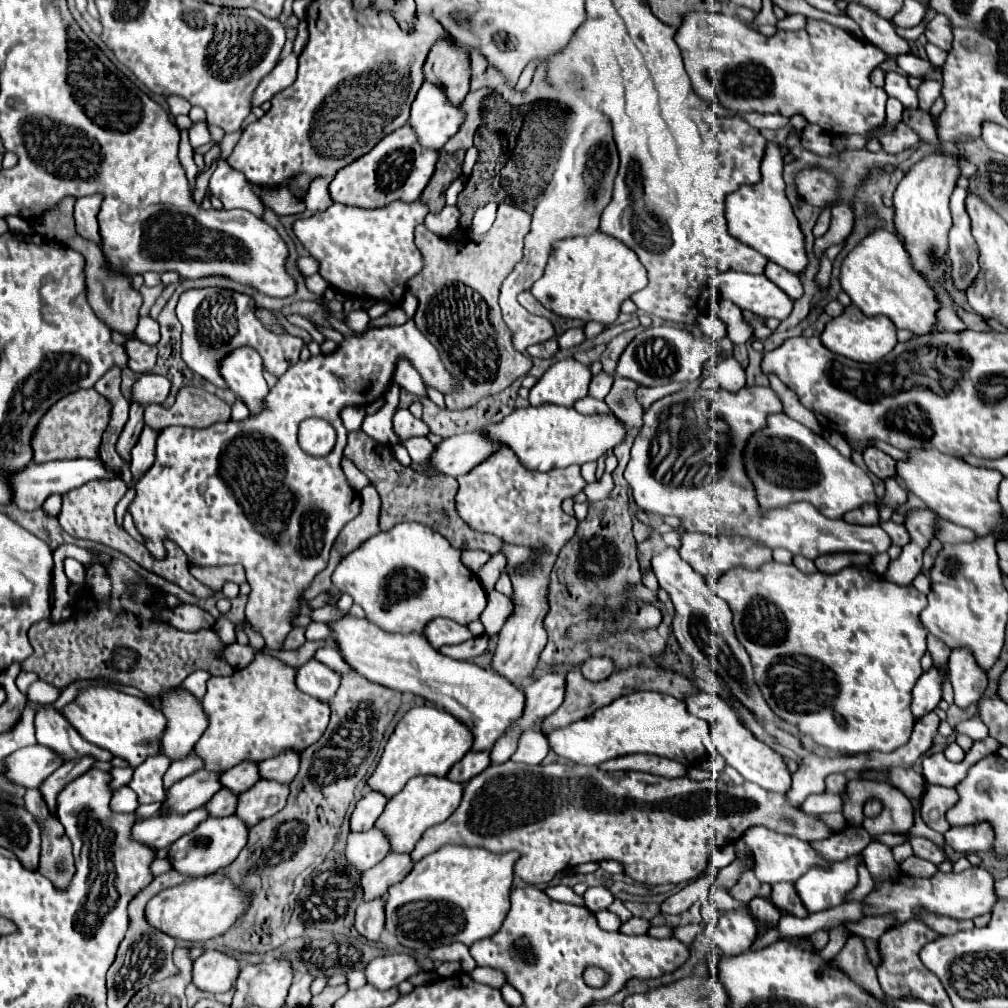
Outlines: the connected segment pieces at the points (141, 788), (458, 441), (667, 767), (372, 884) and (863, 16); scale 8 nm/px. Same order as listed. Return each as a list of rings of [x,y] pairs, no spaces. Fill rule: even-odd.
[[[156,754],[152,758],[146,758],[136,770],[134,778],[128,784],[136,794],[140,804],[150,804],[150,802],[162,802],[166,798],[164,788],[162,788],[162,776],[168,770],[172,760],[166,754]]]
[[[478,432],[458,434],[442,440],[436,446],[432,452],[432,466],[436,474],[458,478],[462,474],[468,474],[468,470],[472,470],[488,454],[496,452],[496,448],[502,446],[492,446],[492,442]]]
[[[630,754],[630,756],[620,756],[614,760],[608,760],[600,764],[602,770],[614,772],[614,770],[640,770],[648,774],[658,774],[664,778],[682,778],[688,774],[688,768],[680,762],[674,762],[670,758],[660,758],[660,756],[650,756],[650,754]]]
[[[390,852],[372,870],[366,870],[362,874],[364,900],[374,900],[374,898],[386,894],[392,884],[398,884],[400,880],[404,880],[412,872],[414,864],[416,862],[410,858],[410,854]]]
[[[850,2],[846,12],[862,28],[866,40],[882,48],[886,54],[910,54],[912,52],[910,44],[894,32],[892,24],[884,20],[882,16],[878,16],[874,10],[868,10],[864,4]]]

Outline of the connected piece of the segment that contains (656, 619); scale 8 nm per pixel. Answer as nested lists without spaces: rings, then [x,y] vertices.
[[[644,602],[642,606],[640,606],[640,610],[636,612],[636,616],[634,616],[636,620],[638,620],[638,628],[652,628],[652,626],[658,626],[660,624],[660,620],[662,620],[662,616],[660,616],[660,610],[654,606],[654,604],[650,604],[650,602]]]

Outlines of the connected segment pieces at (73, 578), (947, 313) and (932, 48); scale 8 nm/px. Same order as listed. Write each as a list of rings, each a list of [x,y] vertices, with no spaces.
[[[66,558],[64,560],[64,572],[66,572],[66,576],[68,576],[68,580],[70,582],[74,582],[74,584],[84,584],[84,566],[78,562],[78,560],[74,560],[74,558]]]
[[[942,308],[942,310],[938,312],[938,316],[940,316],[940,324],[942,324],[942,328],[946,328],[948,332],[960,334],[960,332],[966,330],[966,324],[960,320],[960,316],[958,316],[952,308]]]
[[[927,43],[925,51],[932,64],[942,67],[946,62],[946,52],[944,52],[944,50],[940,50],[937,46]]]

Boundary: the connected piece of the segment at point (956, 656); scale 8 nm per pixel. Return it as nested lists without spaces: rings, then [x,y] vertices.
[[[966,646],[952,650],[948,660],[950,682],[954,686],[954,704],[966,708],[976,704],[988,686],[986,670],[976,666],[976,658],[972,658],[972,650]]]

